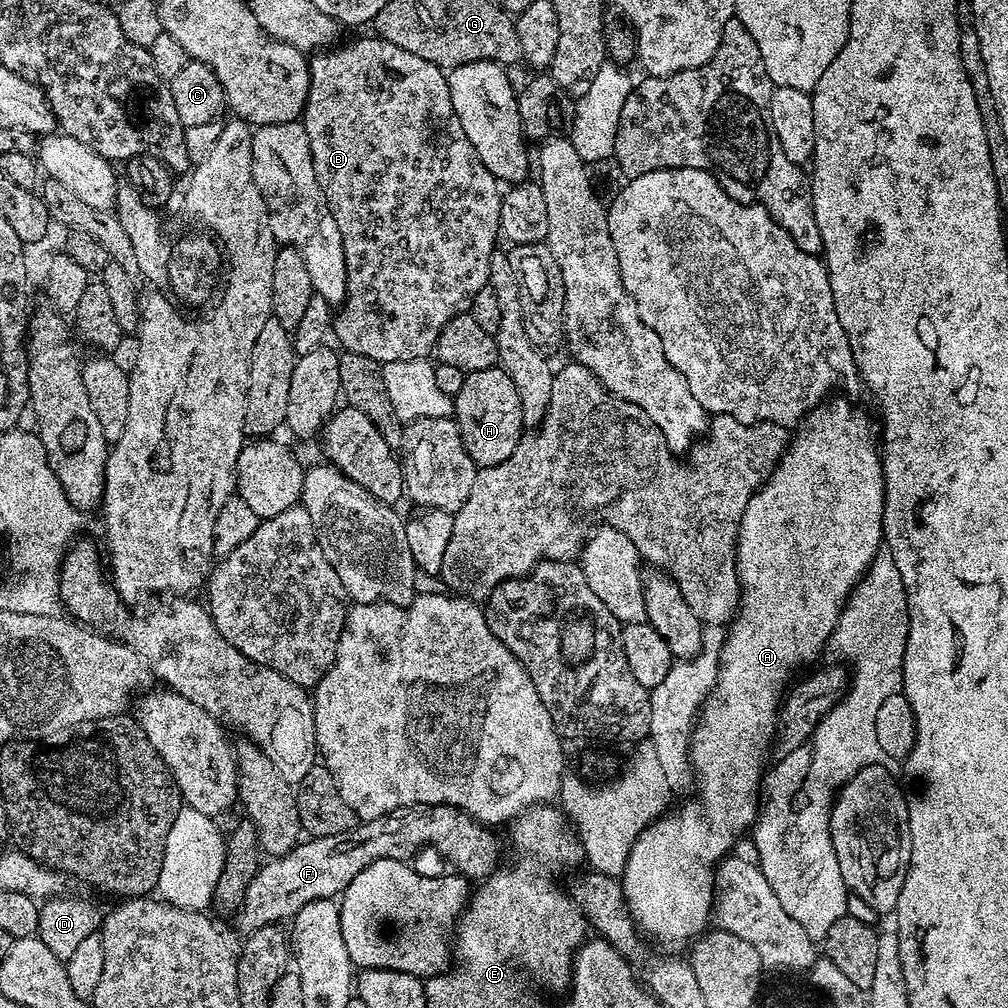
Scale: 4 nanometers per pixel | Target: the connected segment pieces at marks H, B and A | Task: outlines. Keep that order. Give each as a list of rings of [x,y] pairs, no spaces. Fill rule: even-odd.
[[[497,366],[467,373],[462,382],[462,390],[454,397],[454,419],[462,434],[462,442],[475,462],[477,469],[498,466],[514,454],[521,436],[525,435],[522,398],[504,369]]]
[[[379,38],[371,39],[341,43],[321,50],[309,59],[310,90],[302,123],[306,138],[310,138],[314,174],[318,174],[318,186],[322,186],[330,214],[334,214],[334,222],[338,222],[338,234],[342,234],[342,250],[346,256],[346,298],[334,316],[334,336],[340,339],[339,347],[343,351],[366,354],[366,358],[376,360],[383,366],[399,360],[423,360],[431,357],[446,322],[465,315],[472,307],[474,294],[489,287],[490,258],[498,248],[496,239],[499,241],[502,236],[502,184],[494,174],[490,174],[490,170],[486,170],[486,166],[482,166],[470,138],[466,138],[466,130],[462,130],[462,122],[458,122],[445,69],[434,66],[434,62],[426,62],[426,58],[418,58],[418,54],[410,54],[410,50],[402,50]]]
[[[835,400],[825,402],[815,409],[807,417],[803,427],[799,429],[801,432],[797,436],[795,433],[791,437],[788,447],[780,455],[780,461],[776,463],[776,469],[768,475],[768,479],[764,481],[760,491],[754,493],[750,498],[750,502],[740,519],[740,529],[736,532],[736,573],[740,579],[740,607],[736,609],[735,617],[727,629],[724,642],[718,649],[719,668],[716,685],[704,700],[703,707],[699,711],[698,719],[692,730],[691,748],[688,751],[691,771],[694,773],[694,784],[696,788],[697,786],[700,787],[700,793],[697,794],[696,800],[686,801],[681,808],[673,807],[663,816],[659,816],[650,826],[646,826],[646,830],[642,830],[642,834],[638,834],[638,838],[630,850],[630,858],[626,858],[624,872],[618,878],[624,891],[626,906],[630,910],[636,927],[645,937],[650,938],[653,945],[659,946],[668,954],[683,953],[692,941],[697,936],[703,936],[709,927],[714,916],[718,865],[725,856],[735,849],[732,847],[735,846],[736,839],[744,831],[745,835],[755,825],[757,815],[762,807],[762,781],[766,776],[764,751],[767,748],[769,751],[773,747],[782,701],[785,699],[786,689],[789,687],[789,685],[787,686],[788,679],[791,678],[792,671],[795,668],[800,668],[803,664],[808,664],[811,660],[819,658],[820,651],[826,648],[826,645],[831,641],[832,632],[836,628],[845,602],[850,599],[857,582],[868,571],[876,555],[882,551],[884,539],[884,471],[880,461],[878,432],[877,429],[876,432],[872,429],[872,424],[868,421],[866,413],[851,408],[844,400]]]

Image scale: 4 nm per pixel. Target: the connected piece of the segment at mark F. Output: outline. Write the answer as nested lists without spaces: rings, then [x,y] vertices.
[[[415,804],[409,808],[399,808],[390,814],[382,814],[373,820],[357,822],[350,830],[342,834],[314,836],[290,849],[284,856],[265,859],[246,886],[243,907],[239,909],[240,924],[244,930],[251,930],[263,924],[280,924],[291,921],[302,906],[315,899],[333,899],[339,897],[354,882],[354,878],[374,862],[379,860],[411,861],[411,856],[419,848],[429,844],[440,856],[445,856],[453,864],[459,875],[472,882],[482,882],[490,873],[501,867],[500,840],[487,824],[478,823],[470,814],[461,808],[449,804]]]

